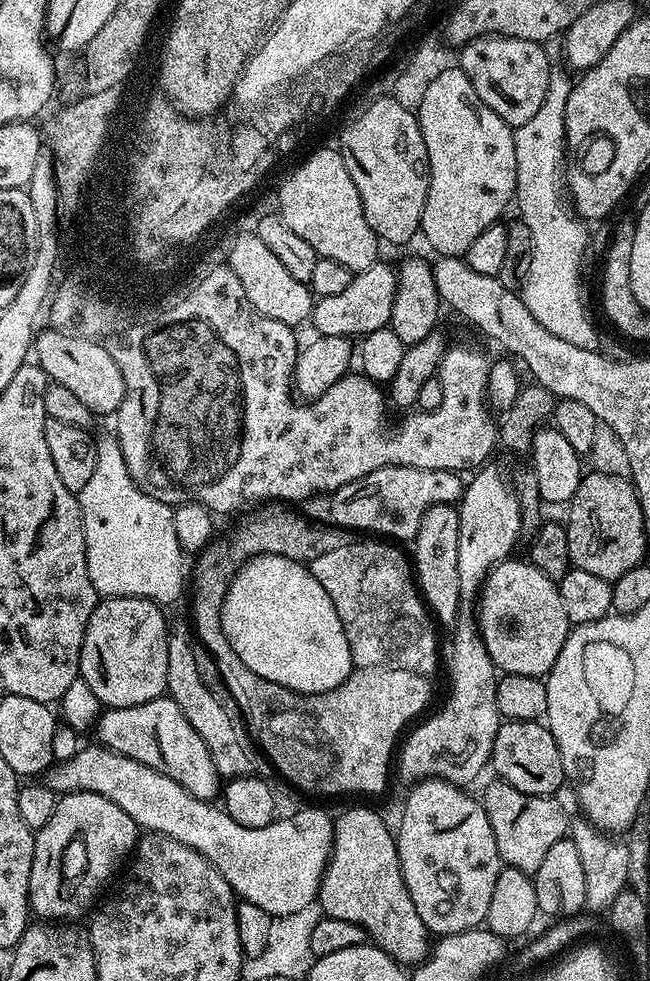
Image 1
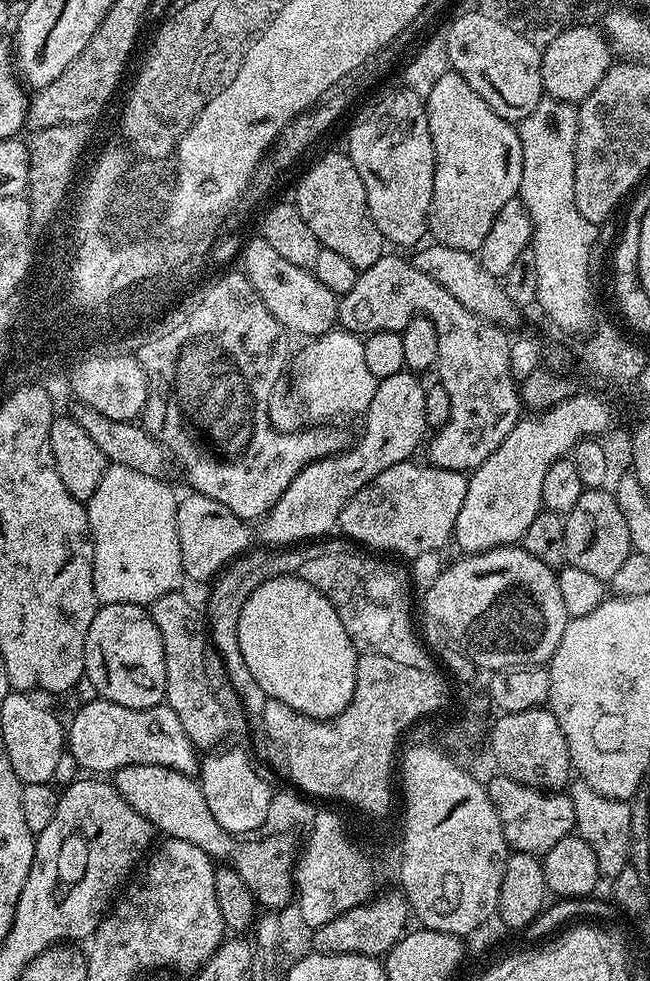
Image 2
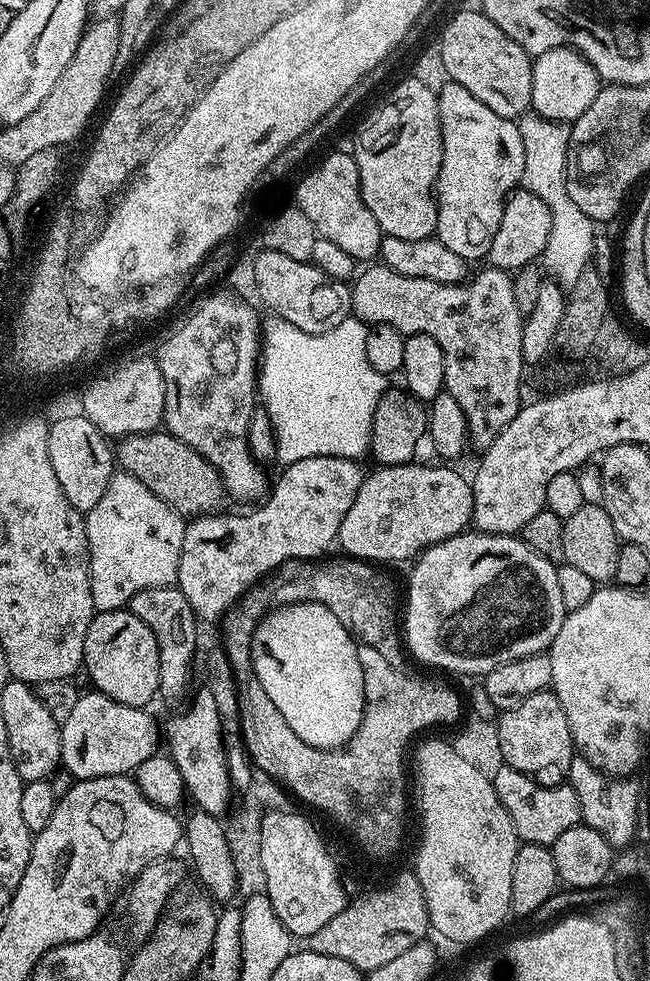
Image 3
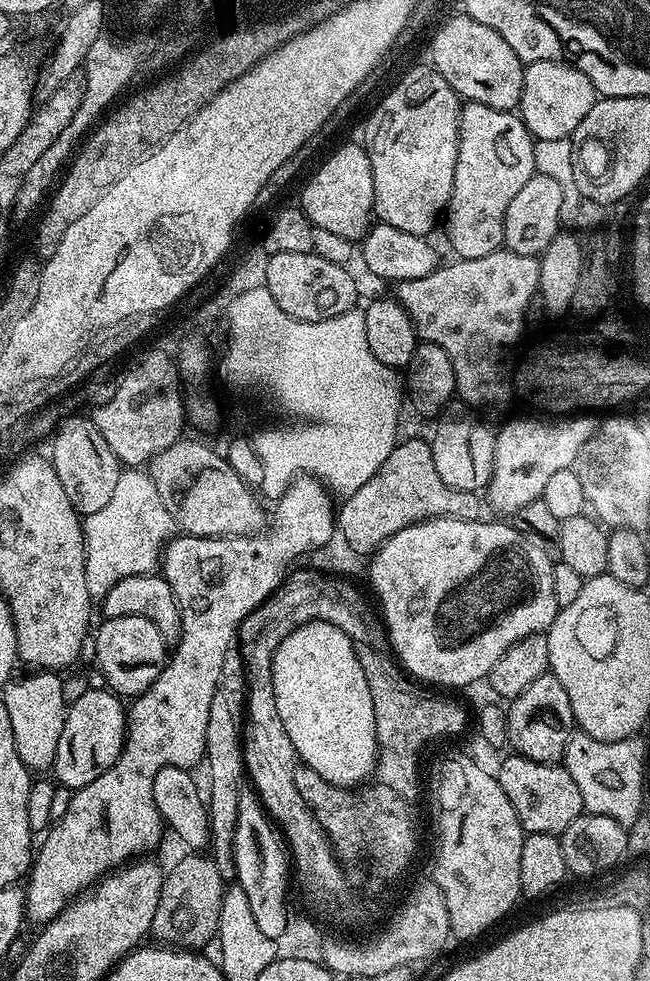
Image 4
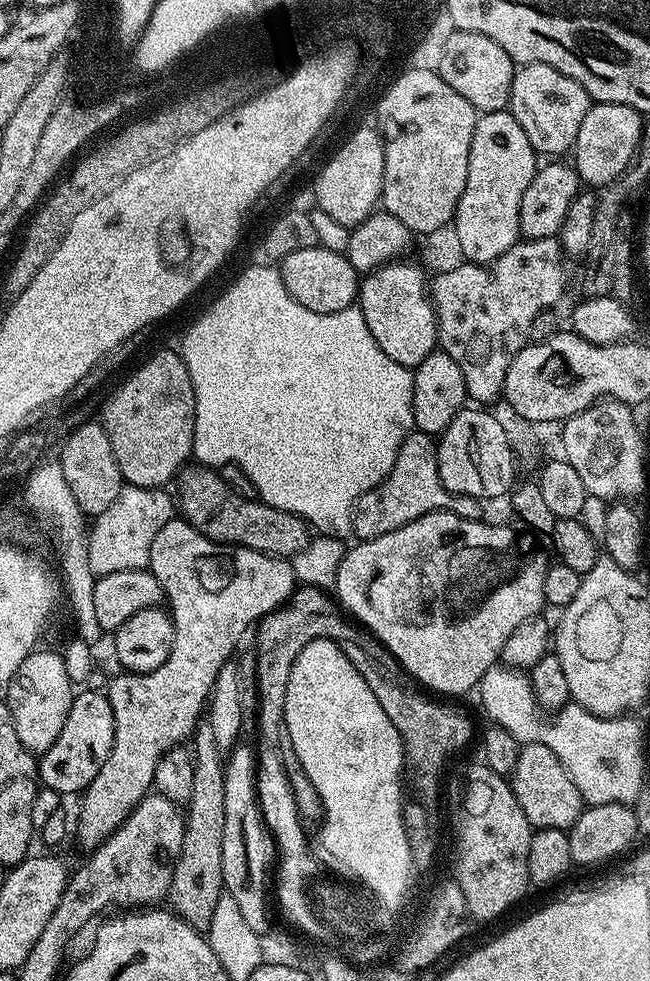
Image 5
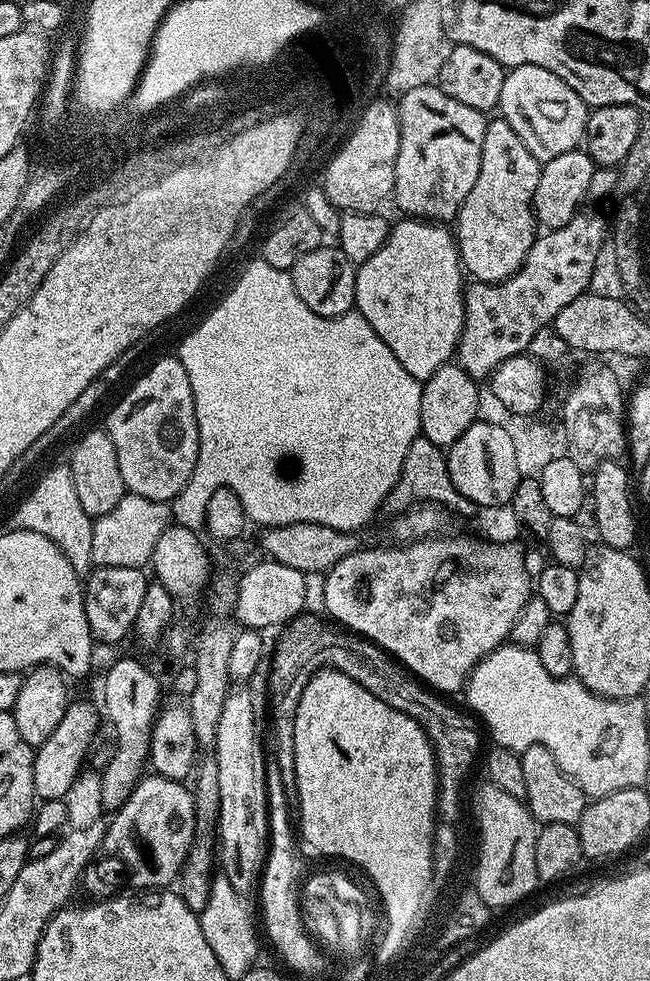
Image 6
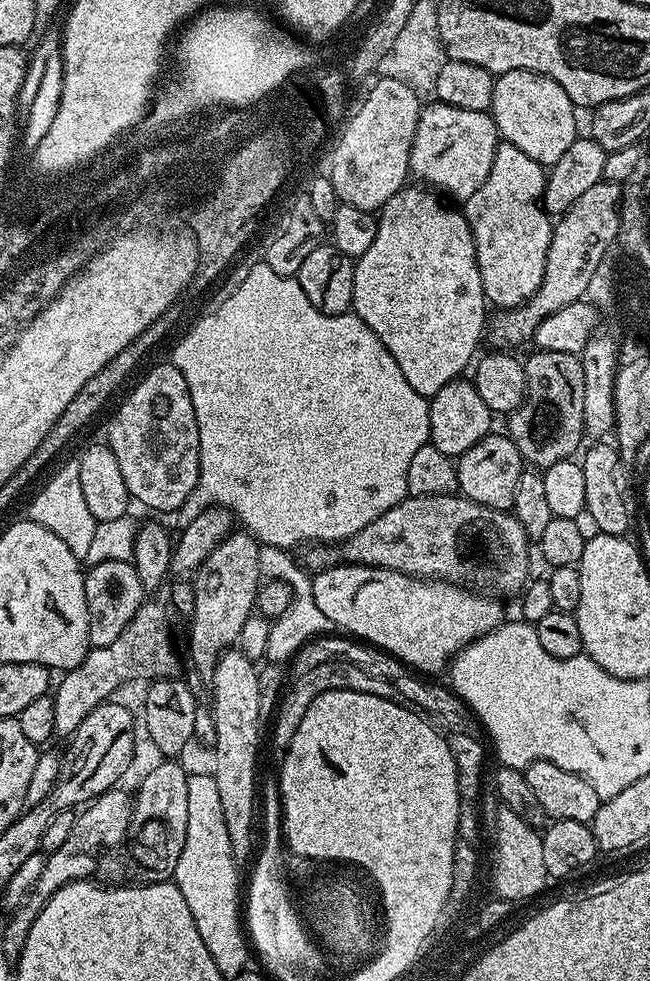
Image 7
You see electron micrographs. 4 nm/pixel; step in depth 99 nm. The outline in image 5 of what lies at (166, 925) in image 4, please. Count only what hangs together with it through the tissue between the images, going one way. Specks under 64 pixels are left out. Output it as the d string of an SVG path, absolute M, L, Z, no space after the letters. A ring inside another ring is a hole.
M207 722L196 725L195 733L190 740L190 748L194 753L194 783L190 789L190 798L186 802L182 850L176 859L166 900L167 903L172 903L169 904L171 911L182 917L189 926L197 930L207 930L210 918L214 918L214 906L218 906L218 898L225 895L222 878L222 830L226 830L226 786L222 752L216 747L213 731Z

